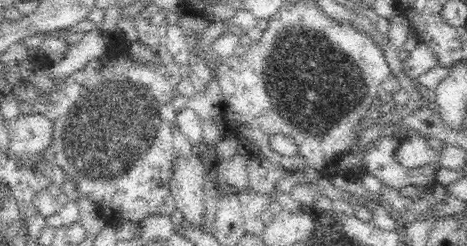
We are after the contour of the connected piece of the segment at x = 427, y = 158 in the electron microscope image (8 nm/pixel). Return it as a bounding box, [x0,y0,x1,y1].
[396,133,441,172]

